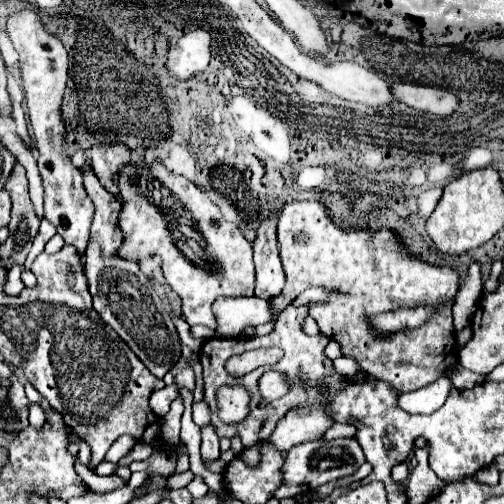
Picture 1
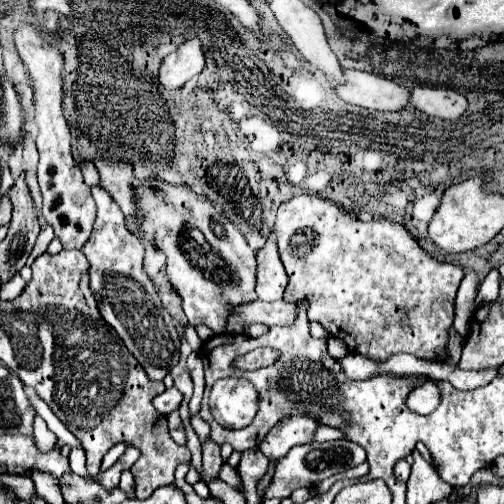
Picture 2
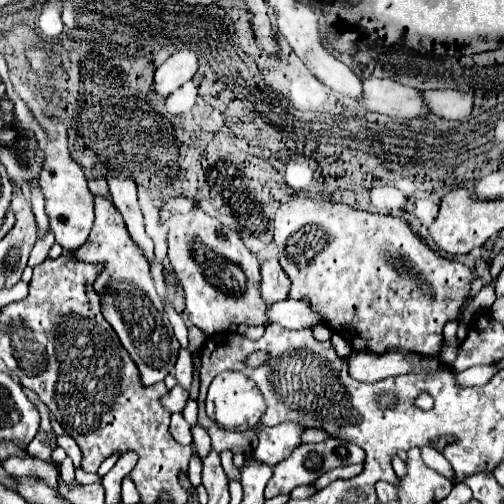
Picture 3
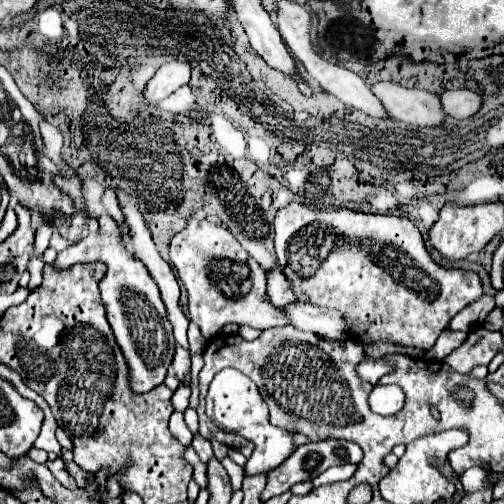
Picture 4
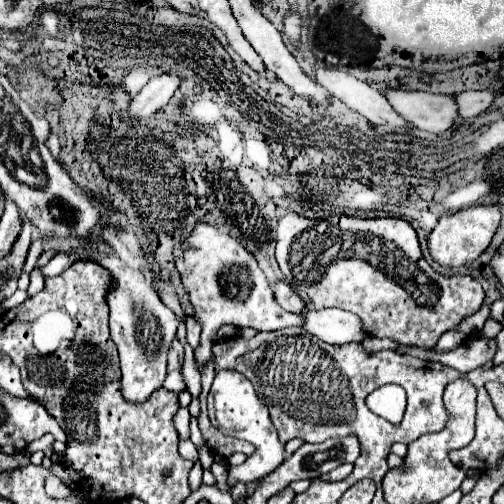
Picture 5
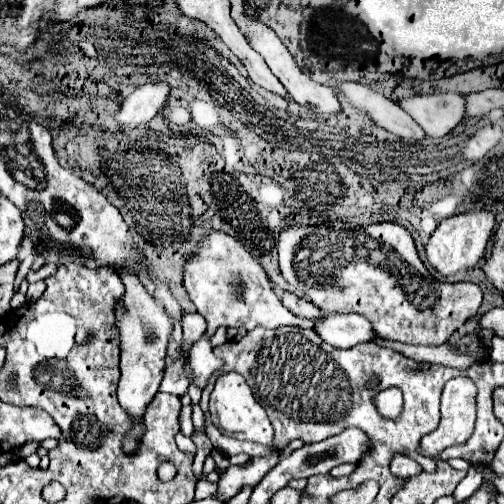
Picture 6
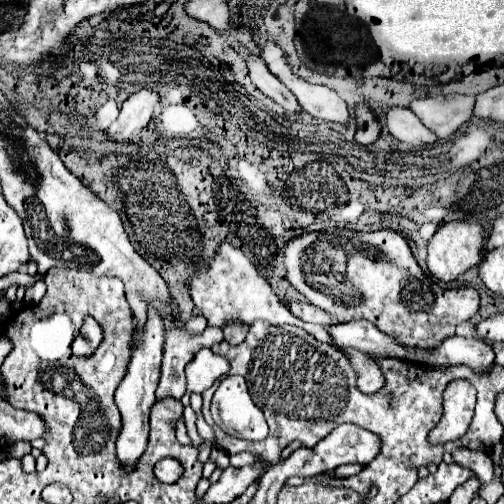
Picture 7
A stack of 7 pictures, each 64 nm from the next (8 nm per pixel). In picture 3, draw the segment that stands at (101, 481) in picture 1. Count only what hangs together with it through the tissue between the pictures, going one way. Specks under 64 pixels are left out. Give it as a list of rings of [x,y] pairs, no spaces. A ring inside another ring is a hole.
[[[60,436],[58,438],[58,444],[66,450],[68,458],[72,458],[74,468],[80,468],[80,448],[78,448],[78,444],[70,436]]]

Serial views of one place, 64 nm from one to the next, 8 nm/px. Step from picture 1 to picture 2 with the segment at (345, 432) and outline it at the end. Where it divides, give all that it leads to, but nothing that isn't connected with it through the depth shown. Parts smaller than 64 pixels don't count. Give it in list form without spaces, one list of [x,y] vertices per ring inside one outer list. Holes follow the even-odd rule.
[[[320,426],[314,436],[316,442],[328,442],[328,440],[336,440],[336,438],[344,438],[344,432],[340,432],[338,428],[332,428],[332,426]]]

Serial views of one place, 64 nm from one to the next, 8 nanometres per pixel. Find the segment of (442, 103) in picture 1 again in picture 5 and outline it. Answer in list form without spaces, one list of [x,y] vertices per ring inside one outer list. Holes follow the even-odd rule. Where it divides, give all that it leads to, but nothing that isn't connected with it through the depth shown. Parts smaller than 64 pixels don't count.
[[[466,90],[460,94],[454,94],[456,104],[458,104],[458,116],[474,118],[482,114],[490,104],[492,104],[492,94],[490,92],[474,92]]]

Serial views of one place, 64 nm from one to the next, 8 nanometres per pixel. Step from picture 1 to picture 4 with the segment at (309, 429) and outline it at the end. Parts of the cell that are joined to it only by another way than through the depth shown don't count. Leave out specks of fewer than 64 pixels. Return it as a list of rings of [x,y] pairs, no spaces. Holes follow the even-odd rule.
[[[226,368],[226,370],[218,372],[208,389],[205,411],[209,419],[218,424],[222,430],[240,434],[240,436],[254,442],[256,448],[254,448],[254,454],[248,458],[244,472],[246,474],[260,474],[260,472],[274,470],[276,466],[280,466],[292,454],[294,432],[270,426],[266,412],[264,414],[254,412],[254,396],[252,396],[252,402],[250,402],[250,394],[254,394],[254,390],[250,390],[250,388],[254,388],[254,384],[242,372],[232,370],[232,368]]]

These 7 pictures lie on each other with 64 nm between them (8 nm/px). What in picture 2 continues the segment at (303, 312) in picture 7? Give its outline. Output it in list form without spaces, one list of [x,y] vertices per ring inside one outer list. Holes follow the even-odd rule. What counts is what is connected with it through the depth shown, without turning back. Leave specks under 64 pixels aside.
[[[266,236],[266,244],[256,252],[256,262],[258,262],[258,272],[256,272],[258,298],[266,300],[266,302],[280,300],[282,292],[288,284],[288,276],[284,272],[274,236]]]

